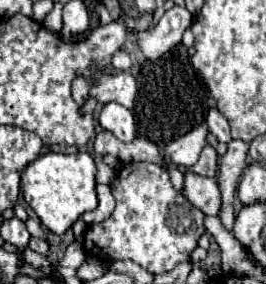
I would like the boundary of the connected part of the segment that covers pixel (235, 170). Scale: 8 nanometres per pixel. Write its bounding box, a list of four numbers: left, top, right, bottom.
[217,141,249,231]

